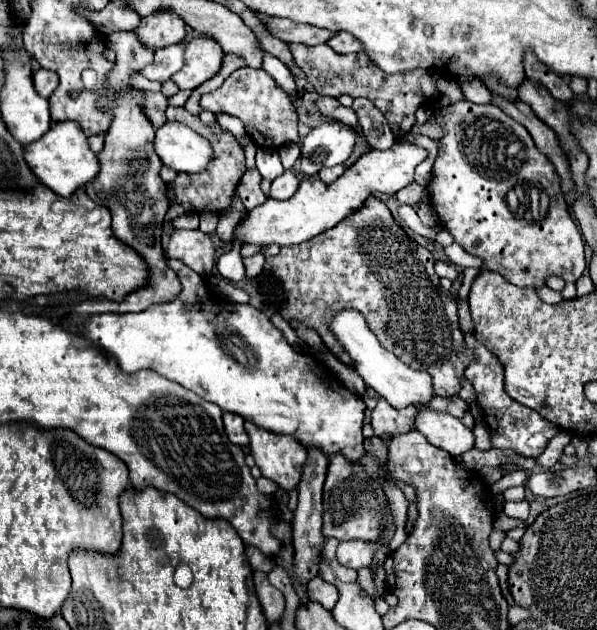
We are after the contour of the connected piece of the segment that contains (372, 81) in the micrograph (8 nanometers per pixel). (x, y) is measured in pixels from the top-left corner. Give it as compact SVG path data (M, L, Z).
M289 44L293 58L297 66L305 72L309 82L315 86L315 90L321 96L333 96L339 98L341 94L349 94L353 98L361 96L371 100L387 118L391 124L391 130L395 138L403 138L409 128L413 126L415 112L425 106L425 100L431 100L439 94L435 80L431 74L421 72L421 70L411 70L411 72L401 72L401 74L385 74L377 70L377 66L365 62L365 54L335 54L327 44L317 44L317 46L307 46L307 44Z

